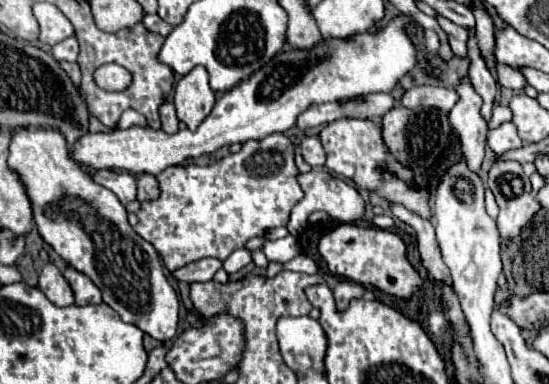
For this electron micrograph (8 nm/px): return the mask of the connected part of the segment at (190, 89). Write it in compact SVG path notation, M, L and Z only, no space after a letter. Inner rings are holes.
M194 67L174 87L176 115L188 125L188 129L196 129L214 105L216 97L208 85L208 73L204 67Z

